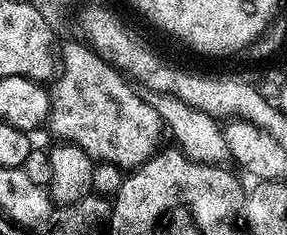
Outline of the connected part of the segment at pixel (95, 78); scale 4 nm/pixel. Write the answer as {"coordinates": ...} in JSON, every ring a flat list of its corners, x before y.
{"coordinates":[[84,41,69,42,62,50,60,47,59,77,56,82,57,87,52,87,51,90,47,126,58,134,58,139,83,148,83,152,87,152,90,158,97,162,110,162,122,168,139,167,157,153,162,145,163,123,159,112,155,112,152,101,144,102,125,75,103,61]]}

